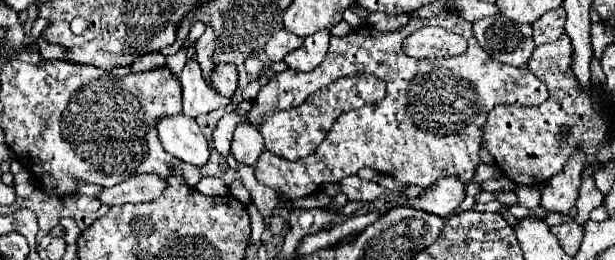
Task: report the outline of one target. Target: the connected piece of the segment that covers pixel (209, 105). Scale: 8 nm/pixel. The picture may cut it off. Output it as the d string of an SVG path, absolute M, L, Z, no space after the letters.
M190 58L180 74L182 84L182 104L184 116L198 118L200 114L208 114L216 108L224 108L230 104L230 98L220 96L214 88L210 88L200 72L200 64Z

